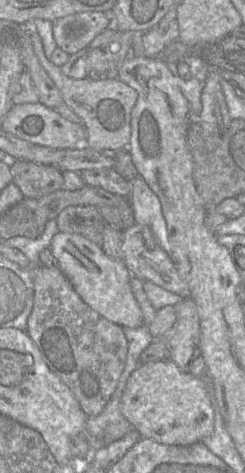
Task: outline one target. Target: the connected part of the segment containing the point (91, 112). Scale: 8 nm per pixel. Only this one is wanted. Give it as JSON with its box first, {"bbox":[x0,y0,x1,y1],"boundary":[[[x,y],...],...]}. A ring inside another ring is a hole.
{"bbox":[23,21,138,154],"boundary":[[[32,21],[23,24],[28,31],[33,49],[42,67],[59,89],[64,102],[82,120],[86,130],[86,146],[106,154],[127,150],[131,139],[131,113],[138,93],[120,79],[92,80],[73,79],[65,76],[61,68],[51,63],[45,56],[43,44]]]}

